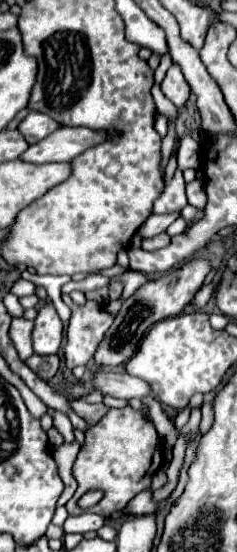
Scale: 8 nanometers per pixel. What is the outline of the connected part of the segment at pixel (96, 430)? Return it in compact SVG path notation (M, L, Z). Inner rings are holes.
M131 406L111 408L93 428L85 432L85 444L81 446L79 456L73 464L73 476L79 486L65 508L71 516L79 516L83 512L93 512L101 516L121 512L131 498L151 486L151 478L161 466L161 440L153 422L147 420L147 406L143 406L141 410L133 410ZM93 488L103 490L103 500L91 510L81 510L77 506L77 500L81 498L81 494Z

